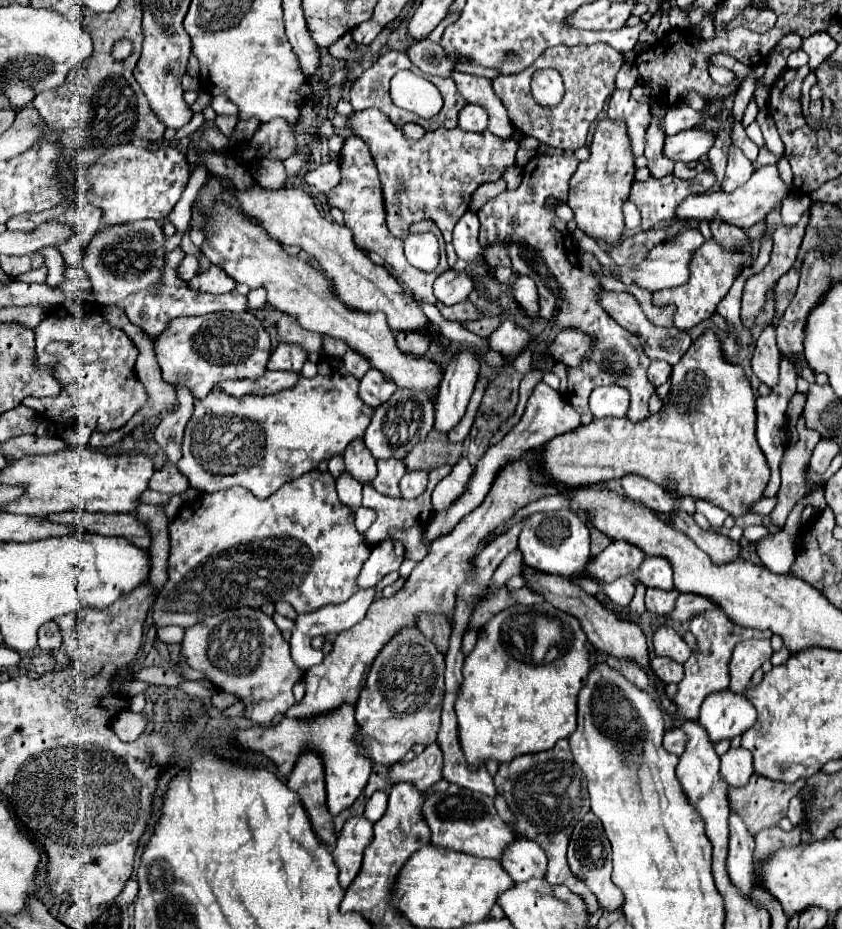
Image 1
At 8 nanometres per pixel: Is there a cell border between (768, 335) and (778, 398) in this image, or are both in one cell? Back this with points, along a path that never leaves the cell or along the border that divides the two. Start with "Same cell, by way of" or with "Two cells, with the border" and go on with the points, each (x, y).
Two cells, with the border (771, 387), (773, 387), (778, 382), (780, 374), (780, 363), (782, 362), (782, 357)

